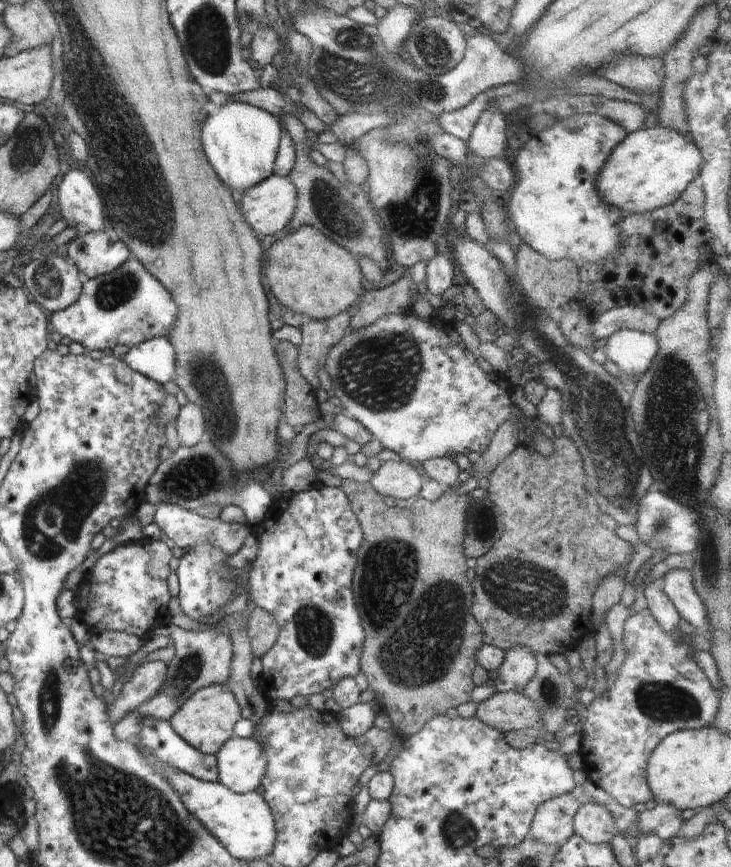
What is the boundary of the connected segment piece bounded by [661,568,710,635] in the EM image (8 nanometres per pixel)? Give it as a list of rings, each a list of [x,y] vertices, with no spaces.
[[[686,568],[668,570],[661,580],[666,596],[672,600],[678,614],[698,633],[707,634],[710,628],[706,606],[694,590],[691,571]]]

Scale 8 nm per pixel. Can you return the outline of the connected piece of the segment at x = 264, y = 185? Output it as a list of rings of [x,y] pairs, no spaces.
[[[278,174],[268,176],[237,198],[246,224],[256,235],[280,232],[296,210],[296,188],[287,177]]]

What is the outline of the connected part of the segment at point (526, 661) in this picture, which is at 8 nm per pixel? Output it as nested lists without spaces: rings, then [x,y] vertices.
[[[516,646],[505,652],[494,683],[498,692],[523,692],[524,686],[536,674],[538,662],[528,648]]]

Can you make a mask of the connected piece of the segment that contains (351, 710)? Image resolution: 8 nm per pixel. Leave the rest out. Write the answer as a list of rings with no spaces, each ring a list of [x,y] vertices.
[[[358,703],[354,706],[342,709],[339,725],[348,739],[358,740],[368,730],[374,727],[374,718],[378,715],[378,707],[375,703]]]

